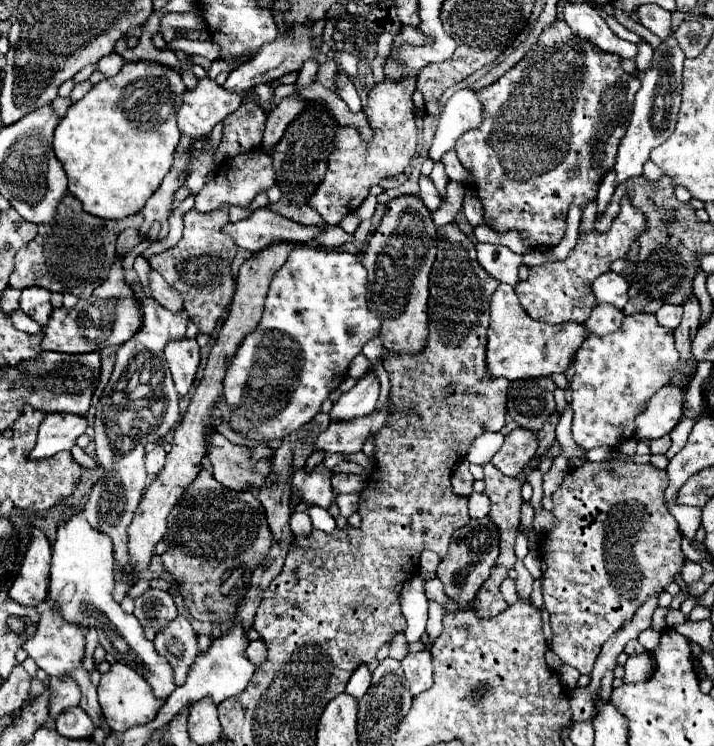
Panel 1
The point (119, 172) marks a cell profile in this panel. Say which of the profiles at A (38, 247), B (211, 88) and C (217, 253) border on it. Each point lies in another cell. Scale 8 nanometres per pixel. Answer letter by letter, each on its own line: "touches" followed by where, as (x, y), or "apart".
A: touches (99, 216)
B: touches (177, 125)
C: apart

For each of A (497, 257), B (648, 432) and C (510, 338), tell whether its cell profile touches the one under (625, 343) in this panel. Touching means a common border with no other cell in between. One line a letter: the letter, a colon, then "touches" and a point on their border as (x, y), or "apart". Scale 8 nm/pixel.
A: apart
B: touches (645, 407)
C: touches (578, 348)

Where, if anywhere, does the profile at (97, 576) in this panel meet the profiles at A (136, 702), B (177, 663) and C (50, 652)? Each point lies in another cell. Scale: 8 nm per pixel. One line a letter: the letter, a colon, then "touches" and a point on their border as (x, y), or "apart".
A: touches (143, 677)
B: touches (167, 661)
C: touches (64, 616)

